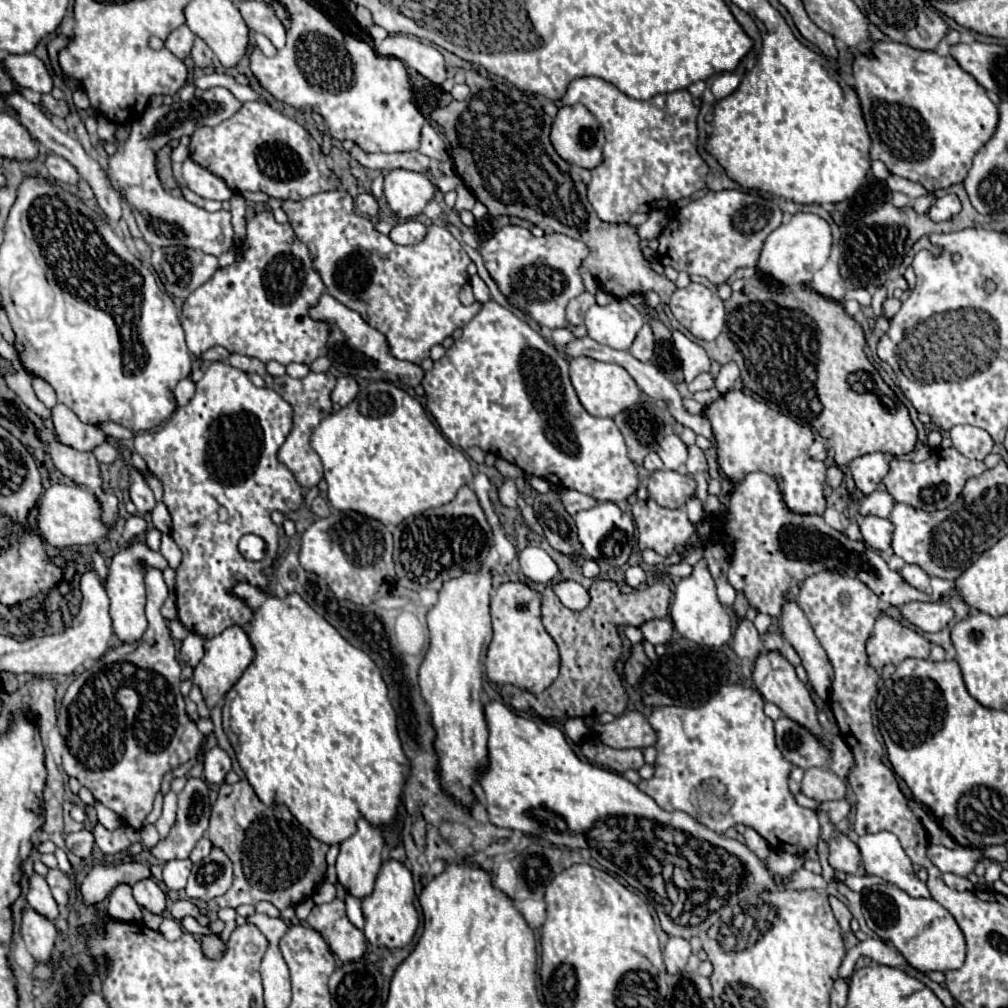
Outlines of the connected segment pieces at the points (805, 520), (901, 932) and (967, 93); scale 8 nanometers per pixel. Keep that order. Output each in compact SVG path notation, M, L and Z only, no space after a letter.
M749 473L745 481L731 491L729 511L723 517L723 537L715 537L715 541L723 543L731 551L729 553L731 563L727 571L731 587L743 593L749 607L757 609L759 613L767 613L771 617L779 617L785 603L797 599L803 581L821 571L837 571L843 573L843 577L855 577L863 581L881 601L891 603L895 607L901 607L909 601L931 601L929 595L911 587L897 571L891 571L883 561L883 557L875 549L871 549L871 545L867 545L865 541L849 539L845 533L829 527L821 515L791 513L791 509L787 509L787 503L783 501L783 493L779 493L777 483L767 473Z
M871 885L861 891L863 917L871 931L881 939L887 939L907 959L909 965L923 973L961 969L965 961L963 931L955 925L955 919L943 905L933 899L913 899L895 885Z
M891 39L875 41L871 55L855 53L853 79L871 137L871 159L883 161L893 175L921 183L929 191L961 183L971 169L973 155L989 141L997 127L999 113L987 93L975 85L969 73L959 69L953 57L941 57L935 51L913 49Z

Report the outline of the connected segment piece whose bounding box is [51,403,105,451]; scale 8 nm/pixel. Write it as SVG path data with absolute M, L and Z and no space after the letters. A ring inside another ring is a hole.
M55 405L51 409L53 415L53 425L55 425L55 433L57 437L77 449L77 451L91 451L93 447L101 445L105 441L105 433L97 427L97 425L85 425L79 421L79 417L75 417L75 413L71 413L71 409L67 409L65 405Z

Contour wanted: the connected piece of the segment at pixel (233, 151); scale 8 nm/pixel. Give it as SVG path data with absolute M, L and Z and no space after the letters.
M247 101L241 105L239 113L215 127L199 127L191 135L191 159L221 177L233 193L239 191L263 191L273 199L291 199L303 201L315 193L335 191L341 187L341 179L327 167L327 157L321 151L321 145L291 117L271 109L263 101Z

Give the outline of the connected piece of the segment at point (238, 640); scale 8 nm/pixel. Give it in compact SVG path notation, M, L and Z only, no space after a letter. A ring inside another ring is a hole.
M231 627L225 629L219 637L207 639L205 641L205 655L199 661L199 665L193 669L193 685L197 685L203 693L203 701L209 709L217 707L223 703L225 693L233 687L233 683L241 677L241 673L247 669L247 665L253 661L255 653L253 653L253 645L247 639L245 629L241 627Z

